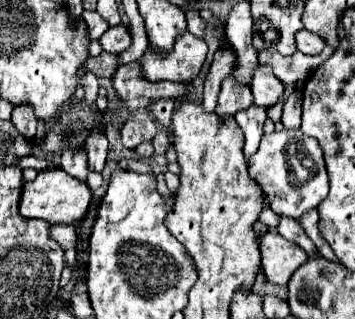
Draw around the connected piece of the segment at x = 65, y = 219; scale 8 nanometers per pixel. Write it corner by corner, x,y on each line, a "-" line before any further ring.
53,169
53,171
41,171
37,179
31,183
23,183
19,211
23,217
29,217
29,219
35,217
35,219
47,221
49,225
77,225
85,221
91,201
93,201
93,195
85,181
79,181
77,177
71,177
61,169

